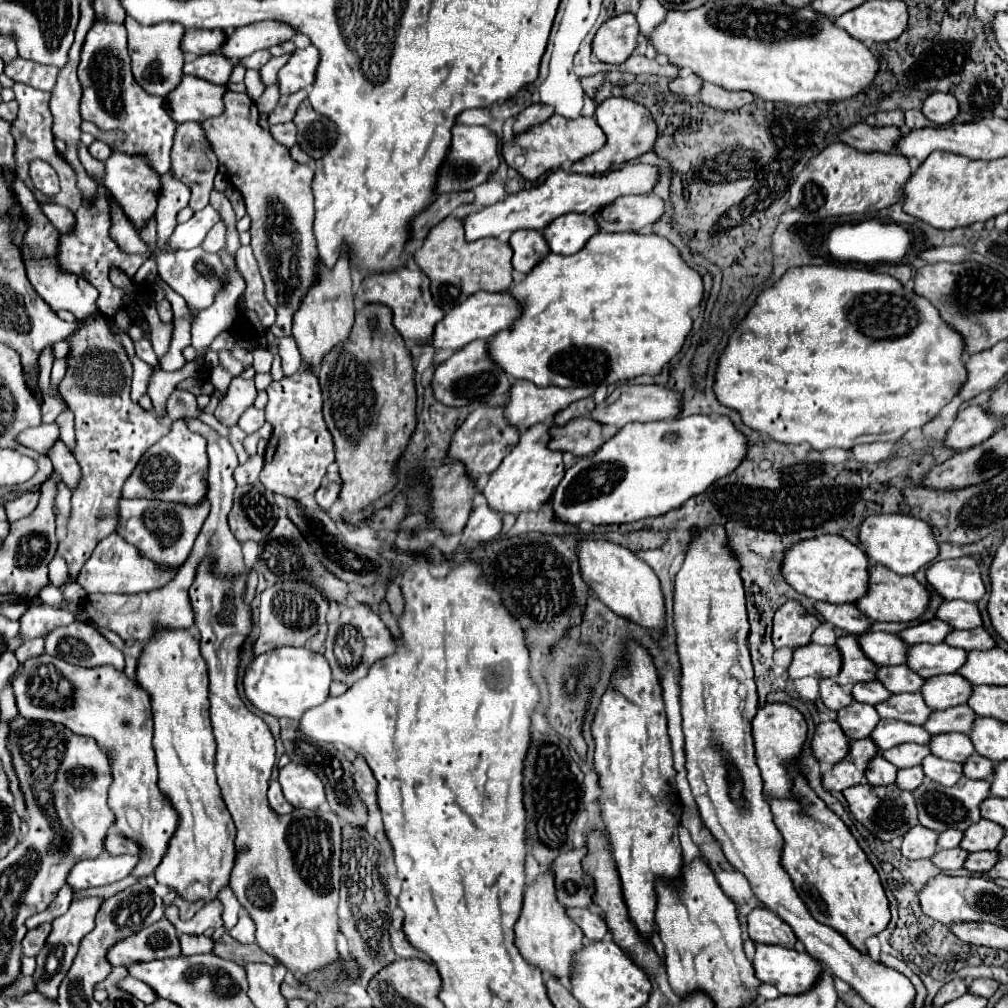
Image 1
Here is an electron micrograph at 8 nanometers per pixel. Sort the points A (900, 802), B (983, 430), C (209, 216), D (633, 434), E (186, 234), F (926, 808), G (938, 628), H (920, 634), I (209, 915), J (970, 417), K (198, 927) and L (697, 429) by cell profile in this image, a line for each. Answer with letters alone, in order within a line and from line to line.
A
B J
C E
D L
F
G H
I K

